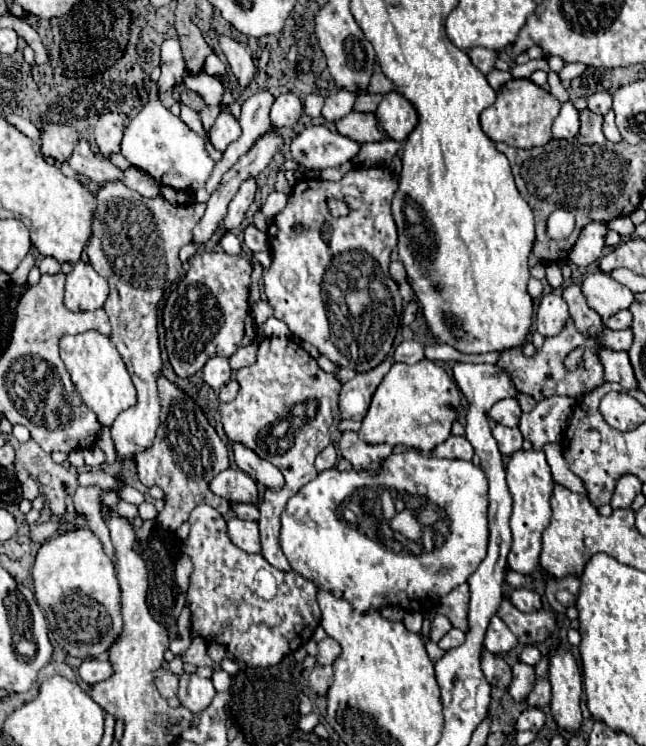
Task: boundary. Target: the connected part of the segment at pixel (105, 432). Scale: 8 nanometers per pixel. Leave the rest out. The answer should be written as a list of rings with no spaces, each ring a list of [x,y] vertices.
[[[103,426],[98,435],[96,444],[103,450],[106,456],[105,463],[112,463],[116,459],[115,447],[111,437],[109,426]]]

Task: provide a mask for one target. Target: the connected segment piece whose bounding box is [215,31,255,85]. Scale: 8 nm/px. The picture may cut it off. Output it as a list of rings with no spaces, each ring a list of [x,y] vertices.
[[[215,31],[215,35],[217,35],[217,41],[219,41],[219,49],[227,57],[229,67],[231,67],[233,75],[237,77],[239,85],[249,85],[251,79],[253,79],[253,73],[255,73],[251,53],[243,45],[239,45],[235,39],[231,39],[231,37],[227,37],[219,31]]]

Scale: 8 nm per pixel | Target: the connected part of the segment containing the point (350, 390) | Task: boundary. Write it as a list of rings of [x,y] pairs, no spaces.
[[[387,357],[373,371],[365,373],[365,375],[357,373],[351,381],[347,381],[343,385],[343,391],[341,391],[341,397],[339,397],[339,409],[341,409],[341,417],[343,419],[361,421],[365,417],[375,389],[379,387],[381,379],[385,377],[385,373],[391,369],[393,363],[395,363],[393,357]]]

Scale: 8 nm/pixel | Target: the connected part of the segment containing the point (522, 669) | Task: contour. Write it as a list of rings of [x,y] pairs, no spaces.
[[[517,663],[513,667],[513,679],[511,679],[511,685],[509,685],[509,693],[511,693],[513,701],[521,703],[531,693],[533,685],[535,685],[535,671],[533,671],[533,667]]]

